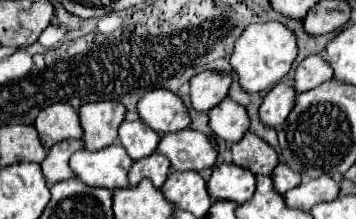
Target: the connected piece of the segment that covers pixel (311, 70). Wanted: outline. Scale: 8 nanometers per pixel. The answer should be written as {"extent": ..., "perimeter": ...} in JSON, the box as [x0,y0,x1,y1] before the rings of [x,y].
{"extent":[293,55,333,93],"perimeter":[[[309,55],[295,69],[293,89],[297,93],[305,93],[305,91],[311,91],[313,87],[329,81],[331,77],[333,77],[333,69],[323,61],[323,57]]]}

